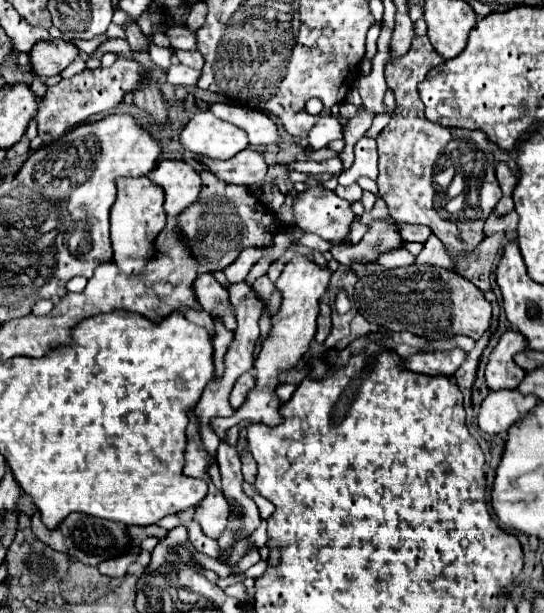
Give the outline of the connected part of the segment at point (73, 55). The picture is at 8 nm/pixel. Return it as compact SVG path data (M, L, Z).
M49 39L49 41L37 41L31 49L31 67L39 77L51 77L59 75L69 63L73 63L79 57L79 47L65 39Z

